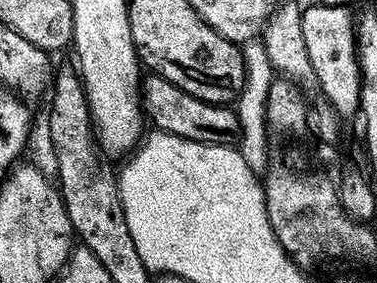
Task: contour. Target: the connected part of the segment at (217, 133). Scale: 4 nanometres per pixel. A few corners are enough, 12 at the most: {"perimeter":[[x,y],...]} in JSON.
{"perimeter":[[167,78],[144,82],[144,110],[163,134],[230,144],[229,105],[205,102]]}

